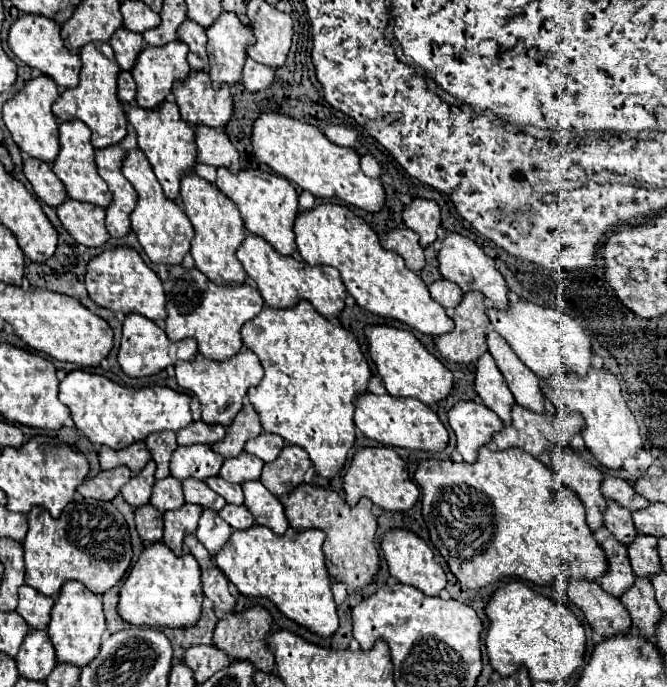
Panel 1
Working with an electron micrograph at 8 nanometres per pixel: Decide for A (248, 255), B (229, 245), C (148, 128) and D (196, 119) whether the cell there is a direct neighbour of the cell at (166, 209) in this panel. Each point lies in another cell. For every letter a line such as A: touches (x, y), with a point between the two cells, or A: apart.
A: apart
B: touches (191, 224)
C: touches (156, 177)
D: apart

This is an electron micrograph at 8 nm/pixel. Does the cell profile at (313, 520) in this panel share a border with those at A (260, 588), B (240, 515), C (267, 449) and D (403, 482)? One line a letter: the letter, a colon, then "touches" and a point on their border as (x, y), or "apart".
A: touches (321, 548)
B: apart
C: apart
D: touches (358, 502)

